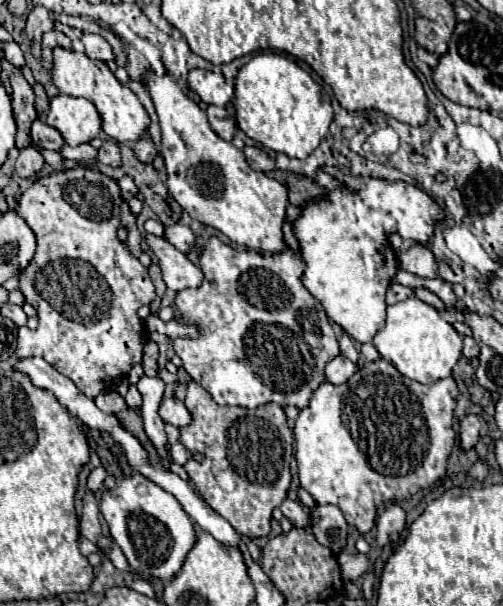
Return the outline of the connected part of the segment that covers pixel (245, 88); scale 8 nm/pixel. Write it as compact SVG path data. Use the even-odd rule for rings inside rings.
M279 53L255 55L241 67L235 79L237 125L263 147L303 159L311 155L327 135L333 121L329 95L291 57Z

